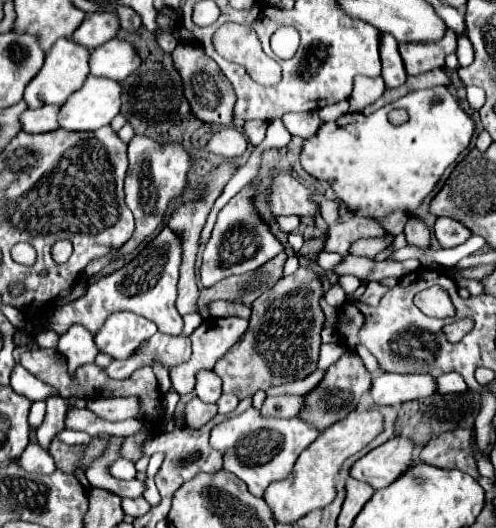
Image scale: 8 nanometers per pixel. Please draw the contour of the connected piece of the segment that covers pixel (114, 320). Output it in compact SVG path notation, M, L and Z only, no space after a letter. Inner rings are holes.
M112 313L104 327L94 335L98 353L106 353L112 359L126 359L134 349L156 333L156 325L134 313Z

